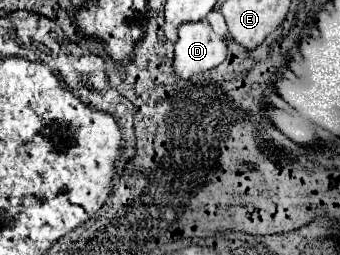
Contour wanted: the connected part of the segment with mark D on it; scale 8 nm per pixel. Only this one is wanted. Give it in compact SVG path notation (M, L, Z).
M189 22L179 26L179 40L175 42L173 70L177 78L189 80L191 76L213 70L225 60L227 44L201 22Z

